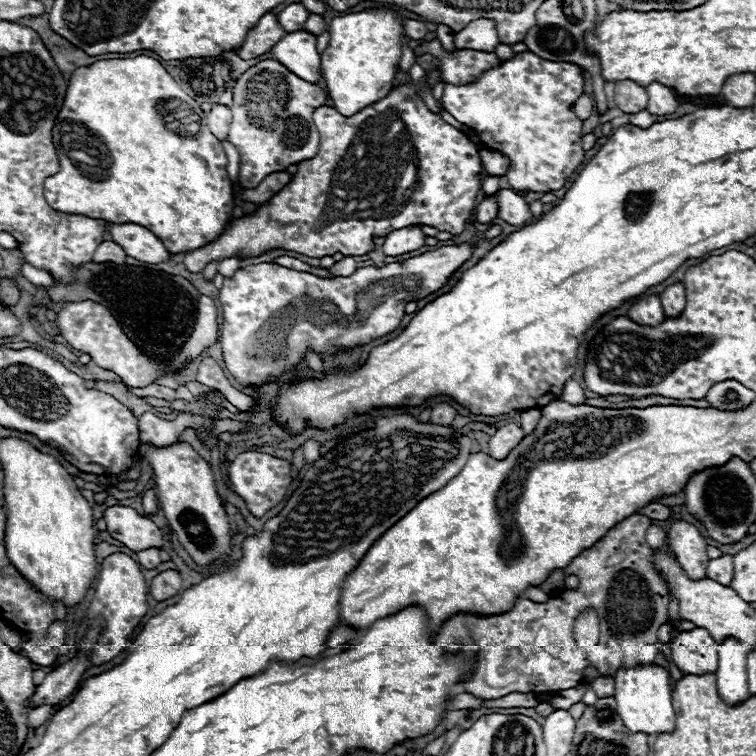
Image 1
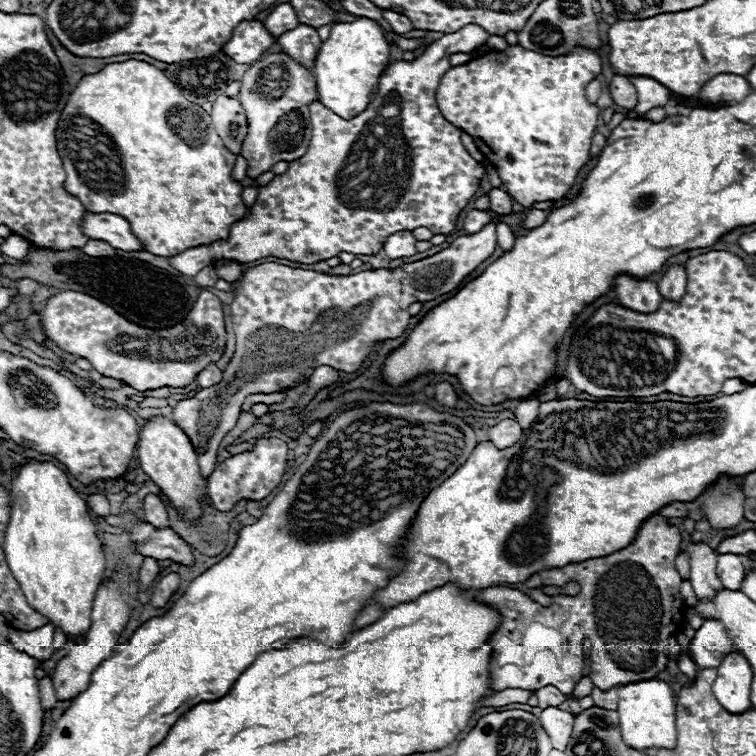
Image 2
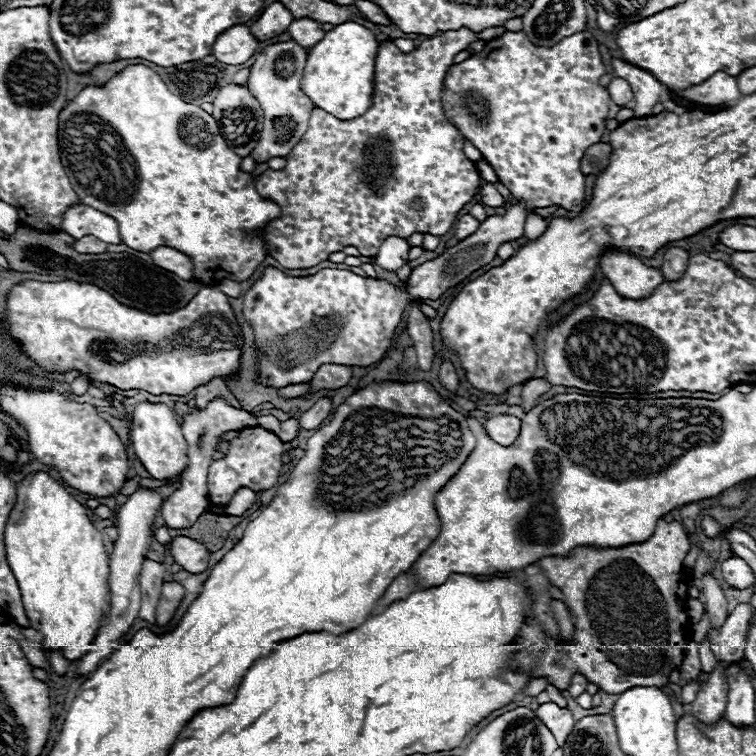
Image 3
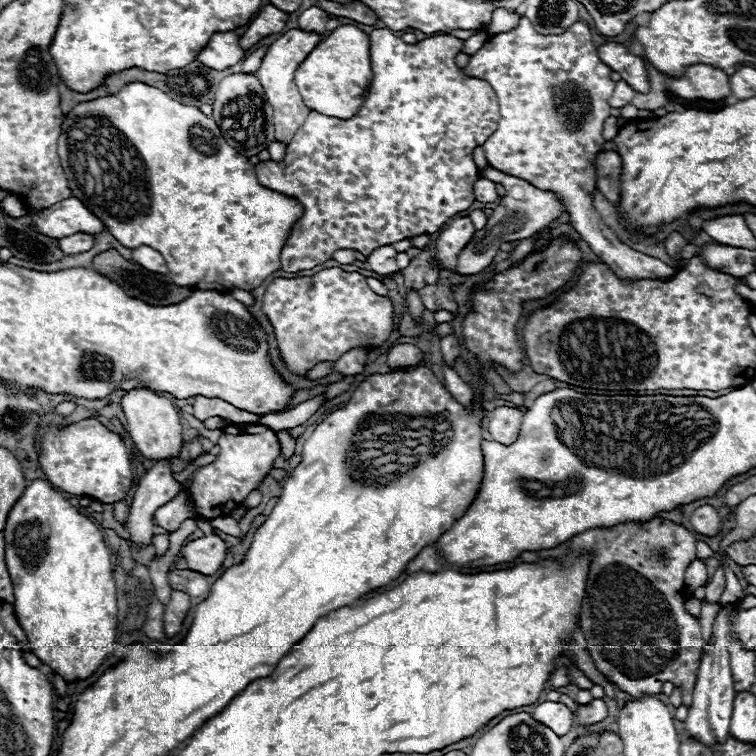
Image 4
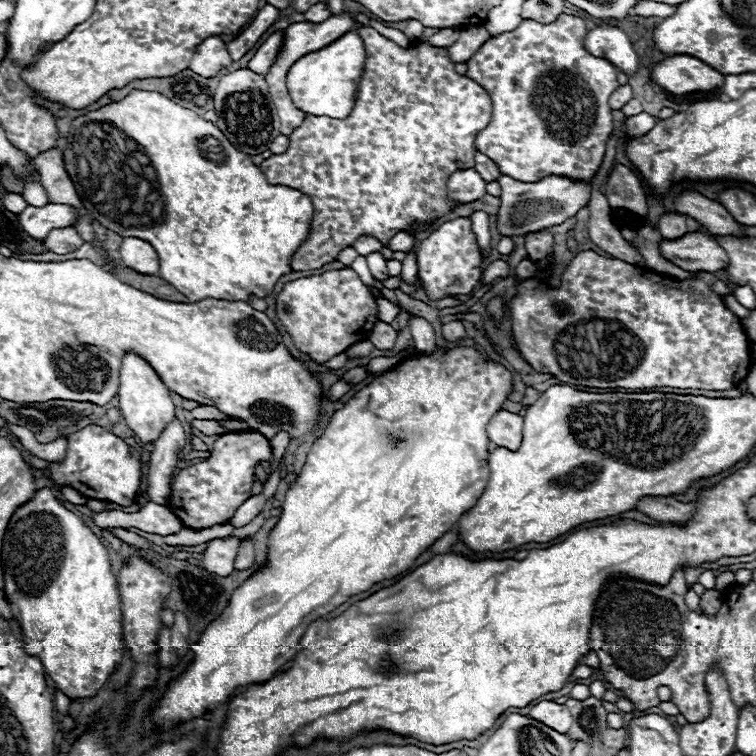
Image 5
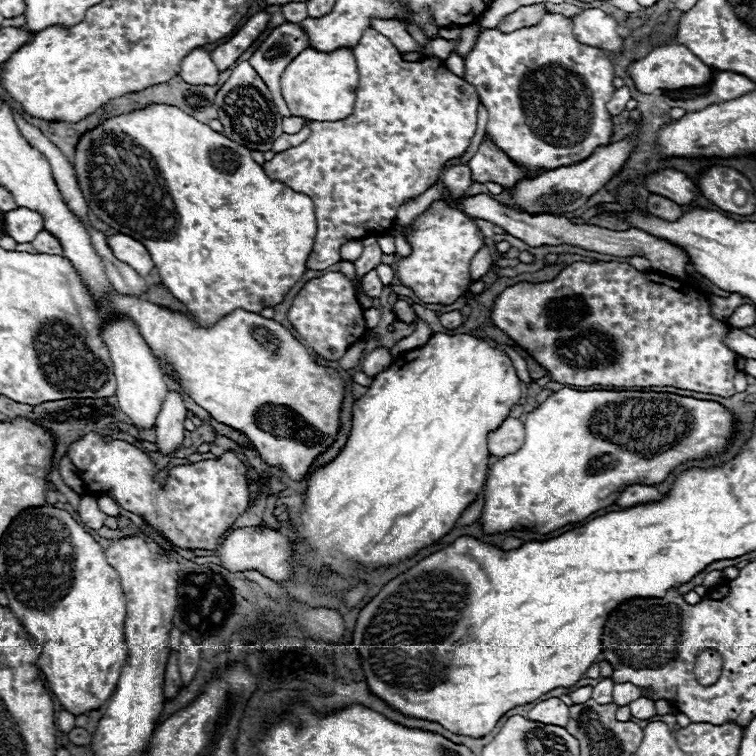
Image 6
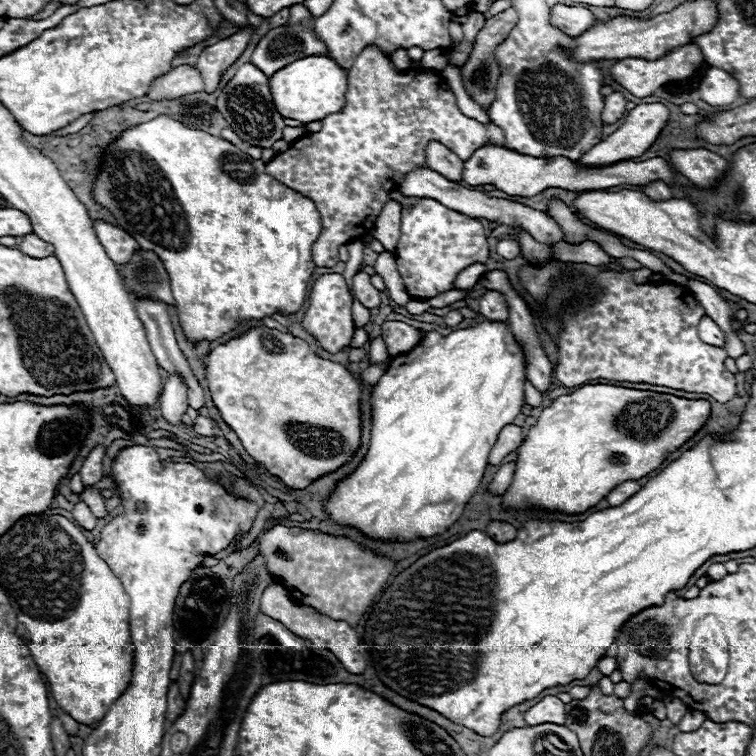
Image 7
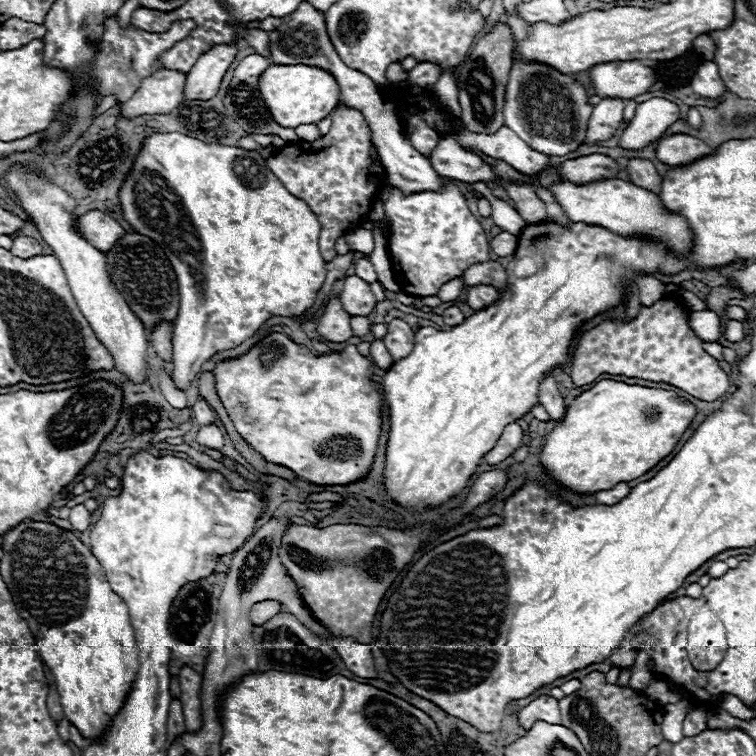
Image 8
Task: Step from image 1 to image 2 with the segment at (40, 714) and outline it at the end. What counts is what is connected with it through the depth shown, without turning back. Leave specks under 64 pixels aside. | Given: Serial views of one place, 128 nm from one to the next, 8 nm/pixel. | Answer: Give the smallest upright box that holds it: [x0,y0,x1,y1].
[40,676,58,712]

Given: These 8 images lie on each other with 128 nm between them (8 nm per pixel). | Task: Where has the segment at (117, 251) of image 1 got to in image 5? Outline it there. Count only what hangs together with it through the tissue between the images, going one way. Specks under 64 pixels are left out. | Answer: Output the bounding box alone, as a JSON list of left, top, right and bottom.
[44,228,84,254]

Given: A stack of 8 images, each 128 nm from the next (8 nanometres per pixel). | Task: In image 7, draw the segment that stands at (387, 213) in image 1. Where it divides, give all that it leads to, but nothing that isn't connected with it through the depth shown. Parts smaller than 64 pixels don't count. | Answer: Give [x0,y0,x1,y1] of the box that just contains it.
[94,44,504,268]

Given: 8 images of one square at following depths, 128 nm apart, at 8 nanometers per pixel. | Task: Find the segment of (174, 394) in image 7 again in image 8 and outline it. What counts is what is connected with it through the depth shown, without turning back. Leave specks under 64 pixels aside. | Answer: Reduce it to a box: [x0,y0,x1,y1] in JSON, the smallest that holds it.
[118,132,326,390]

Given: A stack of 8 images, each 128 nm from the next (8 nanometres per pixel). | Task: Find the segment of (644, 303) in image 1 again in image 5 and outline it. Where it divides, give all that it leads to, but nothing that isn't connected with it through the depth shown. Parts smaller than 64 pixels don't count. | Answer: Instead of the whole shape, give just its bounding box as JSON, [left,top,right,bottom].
[466,14,620,182]

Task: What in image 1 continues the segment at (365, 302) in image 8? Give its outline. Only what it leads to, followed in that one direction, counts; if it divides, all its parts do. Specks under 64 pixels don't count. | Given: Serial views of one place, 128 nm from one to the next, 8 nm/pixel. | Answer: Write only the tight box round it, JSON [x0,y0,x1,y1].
[382,226,426,256]

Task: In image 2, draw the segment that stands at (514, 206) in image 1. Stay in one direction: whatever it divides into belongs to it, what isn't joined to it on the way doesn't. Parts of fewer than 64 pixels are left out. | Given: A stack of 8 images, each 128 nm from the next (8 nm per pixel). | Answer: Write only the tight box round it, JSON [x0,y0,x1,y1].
[490,188,514,216]

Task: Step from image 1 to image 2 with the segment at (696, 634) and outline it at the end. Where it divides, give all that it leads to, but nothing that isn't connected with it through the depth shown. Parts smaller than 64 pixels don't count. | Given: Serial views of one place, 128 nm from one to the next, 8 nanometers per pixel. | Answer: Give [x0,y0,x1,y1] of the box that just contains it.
[690,620,736,670]

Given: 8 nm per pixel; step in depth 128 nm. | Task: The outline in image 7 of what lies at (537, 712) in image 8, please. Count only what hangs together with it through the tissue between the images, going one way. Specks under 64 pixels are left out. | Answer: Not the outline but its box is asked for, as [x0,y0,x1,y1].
[524,696,566,726]

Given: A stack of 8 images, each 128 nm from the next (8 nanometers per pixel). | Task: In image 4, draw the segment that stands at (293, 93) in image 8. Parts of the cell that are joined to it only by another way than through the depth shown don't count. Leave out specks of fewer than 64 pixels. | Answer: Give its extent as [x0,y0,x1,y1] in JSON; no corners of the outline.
[294,24,372,120]

